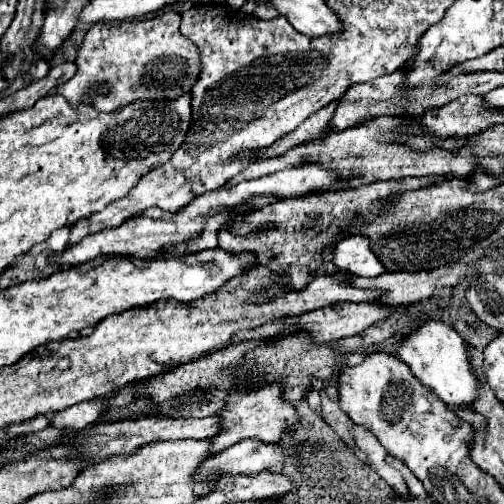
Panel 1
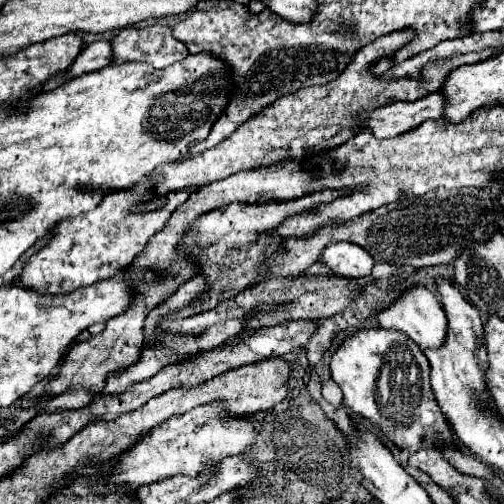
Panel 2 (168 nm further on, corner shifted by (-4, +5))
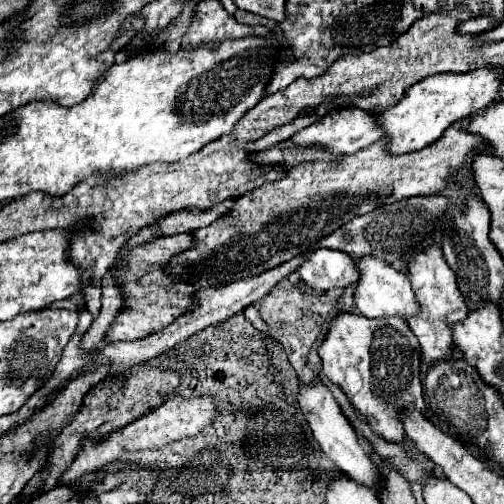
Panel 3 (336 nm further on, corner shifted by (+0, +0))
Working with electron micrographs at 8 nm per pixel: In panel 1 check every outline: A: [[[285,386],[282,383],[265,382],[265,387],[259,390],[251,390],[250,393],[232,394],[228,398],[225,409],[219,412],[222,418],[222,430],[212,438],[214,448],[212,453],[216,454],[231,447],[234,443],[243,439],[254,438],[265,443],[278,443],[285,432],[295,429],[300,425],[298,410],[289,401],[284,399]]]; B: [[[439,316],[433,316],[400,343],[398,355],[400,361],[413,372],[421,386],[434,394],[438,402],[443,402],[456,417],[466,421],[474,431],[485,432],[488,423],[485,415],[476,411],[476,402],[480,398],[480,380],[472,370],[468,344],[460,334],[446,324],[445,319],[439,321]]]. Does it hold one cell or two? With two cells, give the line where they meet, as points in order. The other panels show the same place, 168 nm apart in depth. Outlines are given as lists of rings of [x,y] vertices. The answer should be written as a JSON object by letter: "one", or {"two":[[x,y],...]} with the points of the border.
{"A":"one","B":"one"}

